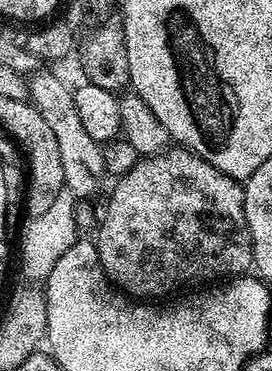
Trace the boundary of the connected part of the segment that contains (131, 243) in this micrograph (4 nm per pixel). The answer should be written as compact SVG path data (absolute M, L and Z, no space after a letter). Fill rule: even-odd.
M169 147L152 157L141 157L135 167L115 182L108 197L104 222L94 234L100 266L117 290L136 299L164 297L187 285L203 281L216 283L244 275L253 268L252 236L246 223L244 186L218 171L197 153L183 147Z

